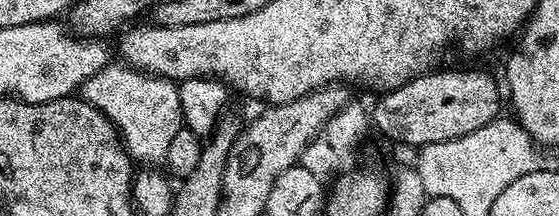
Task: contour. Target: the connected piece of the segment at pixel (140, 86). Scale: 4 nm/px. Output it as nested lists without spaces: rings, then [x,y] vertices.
[[[113,62],[101,69],[83,83],[79,91],[80,97],[89,101],[94,108],[101,110],[115,124],[123,144],[136,161],[145,160],[147,164],[157,164],[164,161],[169,150],[170,139],[183,127],[183,111],[180,106],[178,85],[163,76],[154,76],[151,73],[140,72],[130,65]]]

